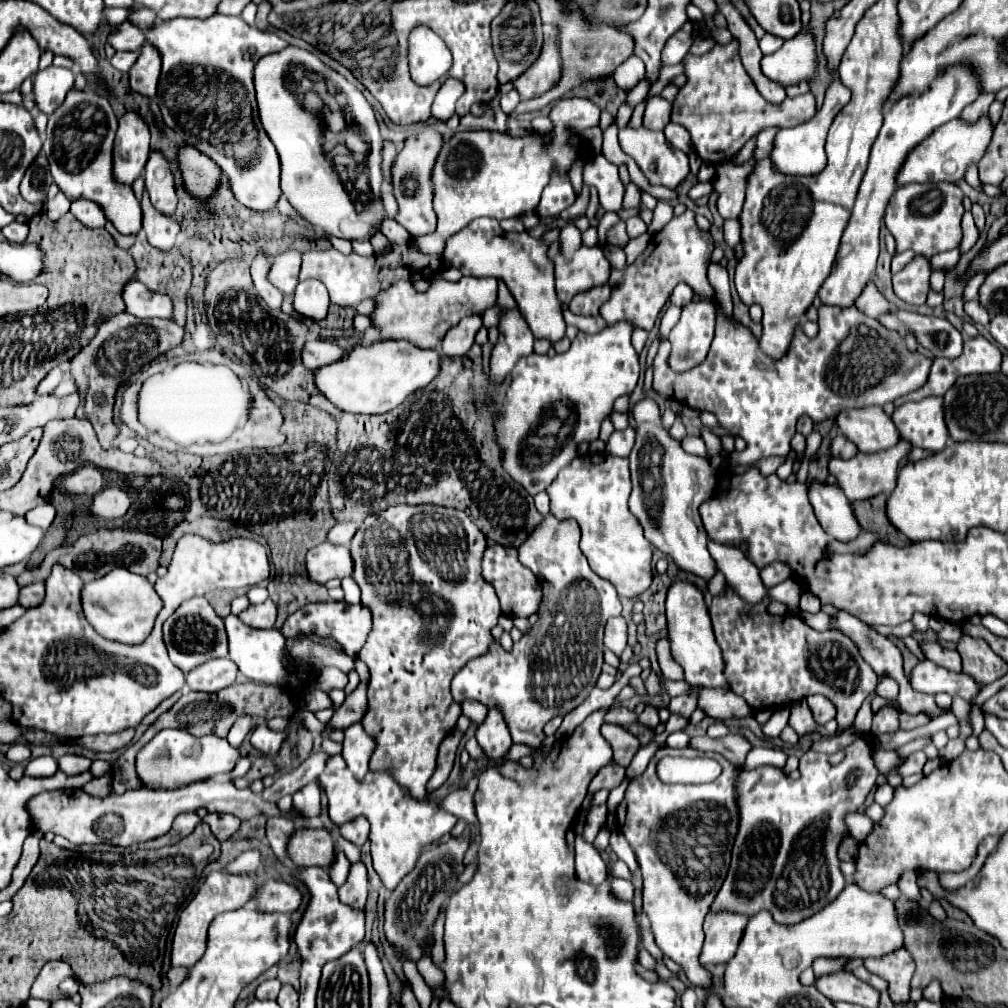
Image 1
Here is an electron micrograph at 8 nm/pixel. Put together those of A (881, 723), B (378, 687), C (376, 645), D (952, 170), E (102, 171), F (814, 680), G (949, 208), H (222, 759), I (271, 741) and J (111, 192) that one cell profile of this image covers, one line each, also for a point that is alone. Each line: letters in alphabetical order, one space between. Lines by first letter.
A
B C
D
E J
F
G
H
I

